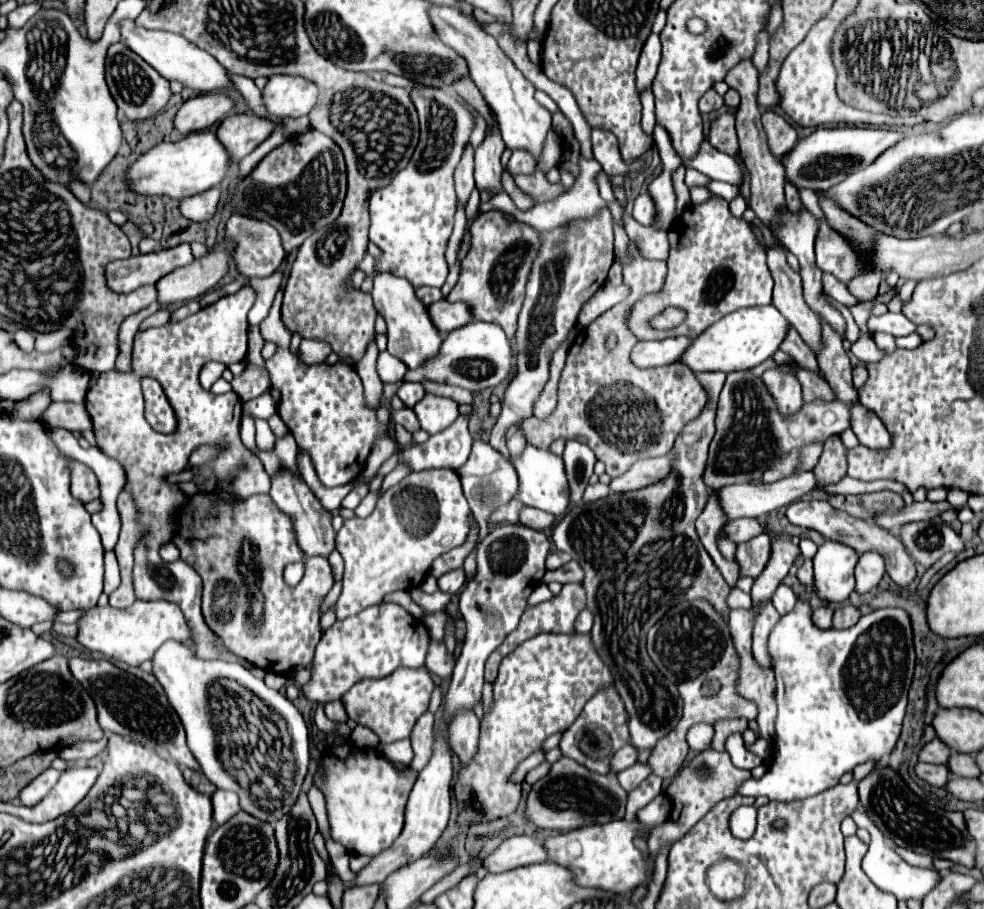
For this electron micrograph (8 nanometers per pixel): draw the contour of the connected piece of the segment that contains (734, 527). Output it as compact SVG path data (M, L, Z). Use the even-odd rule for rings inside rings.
M739 518L739 520L731 520L721 532L719 536L729 538L735 544L741 542L749 542L751 538L755 538L757 534L761 534L763 528L759 526L759 522L755 518Z

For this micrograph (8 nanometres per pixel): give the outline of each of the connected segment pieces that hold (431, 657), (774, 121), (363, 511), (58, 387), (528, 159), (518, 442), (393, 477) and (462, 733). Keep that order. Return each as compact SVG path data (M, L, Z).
M433 640L433 642L431 642L431 648L429 648L429 654L427 654L425 666L427 666L433 674L437 674L437 676L441 676L441 678L447 678L447 676L451 676L451 672L453 672L453 664L455 664L455 662L453 662L453 656L447 654L445 644Z
M765 112L763 114L763 126L765 126L765 132L767 132L767 138L769 138L769 148L775 156L779 158L785 158L791 148L795 148L797 144L797 132L793 126L789 126L789 122L775 114L775 112Z
M375 492L375 494L367 494L365 498L363 498L363 502L355 508L355 514L359 516L359 518L367 518L373 510L375 510L375 504L377 504L377 496L379 496L379 492Z
M69 364L59 372L59 376L51 380L51 398L55 402L85 404L87 384L89 384L89 372L81 368L73 368Z
M513 150L507 170L511 174L533 174L535 172L535 158L527 150Z
M517 428L517 430L513 432L513 436L507 440L507 448L509 448L511 458L517 456L517 454L523 450L523 446L525 446L525 436L523 436L523 430Z
M403 466L401 468L395 468L393 472L389 472L385 478L383 478L383 486L381 486L381 496L391 488L391 486L395 486L395 484L399 484L403 478L407 476L407 472L403 470Z
M471 712L455 716L451 722L451 748L461 760L461 764L469 764L479 746L479 718Z

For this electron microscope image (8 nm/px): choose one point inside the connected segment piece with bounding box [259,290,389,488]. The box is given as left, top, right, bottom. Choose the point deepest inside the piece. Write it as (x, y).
(323, 406)

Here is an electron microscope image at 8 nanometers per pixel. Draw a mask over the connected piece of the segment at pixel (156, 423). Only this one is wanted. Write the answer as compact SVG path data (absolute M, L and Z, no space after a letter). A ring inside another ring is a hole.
M143 378L141 380L141 388L143 388L143 396L147 402L147 410L145 410L145 418L147 422L163 434L171 434L177 428L177 416L175 410L171 408L161 384L153 378Z

